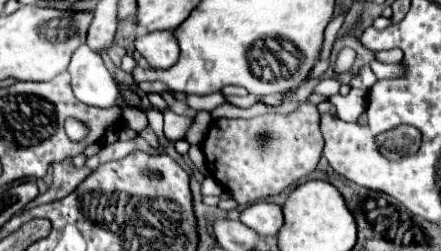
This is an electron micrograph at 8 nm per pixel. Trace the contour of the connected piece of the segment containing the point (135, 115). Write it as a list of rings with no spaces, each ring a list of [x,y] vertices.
[[[117,98],[116,104],[123,109],[123,121],[126,127],[135,130],[137,133],[141,132],[148,126],[148,120],[142,111],[127,107],[121,100]]]

